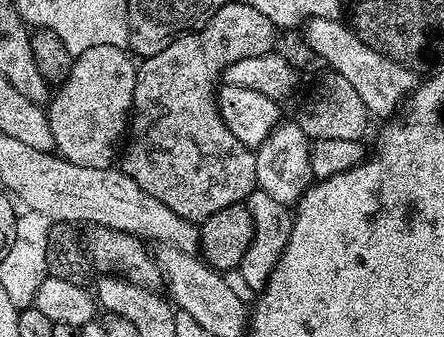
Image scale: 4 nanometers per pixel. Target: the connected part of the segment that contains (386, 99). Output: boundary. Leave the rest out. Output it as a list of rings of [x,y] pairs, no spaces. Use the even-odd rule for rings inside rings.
[[[308,19],[303,27],[304,38],[314,56],[323,57],[332,66],[330,68],[334,74],[343,76],[354,86],[355,93],[362,98],[364,107],[370,113],[370,120],[375,123],[379,121],[380,124],[371,133],[372,144],[377,146],[385,140],[385,131],[404,131],[411,125],[410,119],[414,116],[415,108],[409,101],[420,87],[421,79],[415,75],[416,72],[405,67],[404,64],[387,58],[378,50],[371,49],[353,28],[342,23],[343,21],[339,19]],[[402,101],[401,109],[406,117],[387,119]]]

